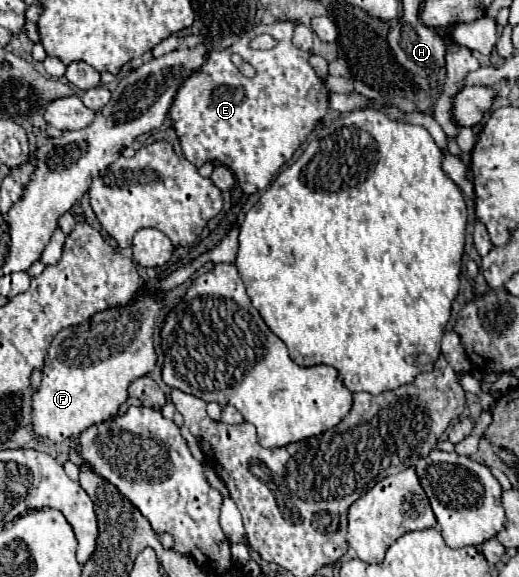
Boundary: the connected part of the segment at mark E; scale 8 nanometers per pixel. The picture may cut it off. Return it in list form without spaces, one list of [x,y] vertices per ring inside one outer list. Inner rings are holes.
[[[291,21],[259,25],[235,45],[211,51],[201,71],[181,85],[169,109],[185,157],[195,167],[207,161],[227,165],[245,193],[257,193],[269,187],[279,167],[293,157],[329,107],[329,91],[307,63],[311,53],[297,49],[291,41],[293,29],[295,23]],[[261,33],[273,35],[277,45],[269,51],[251,49],[249,43]],[[233,53],[239,53],[255,67],[255,77],[241,75],[231,63]]]

